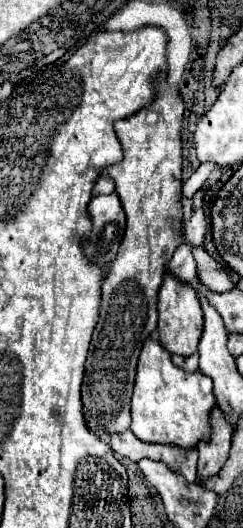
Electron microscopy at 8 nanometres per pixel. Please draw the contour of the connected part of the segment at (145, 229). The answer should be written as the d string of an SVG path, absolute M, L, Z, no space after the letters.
M161 80L157 86L157 98L143 108L141 112L115 122L115 132L121 140L125 158L103 170L115 180L115 192L121 198L123 210L127 214L127 228L123 242L119 246L117 258L111 264L107 278L103 280L103 302L101 302L101 318L95 326L87 366L85 366L85 380L83 380L83 408L87 426L101 438L109 440L109 434L125 432L129 428L129 402L135 382L135 368L141 346L145 338L157 328L157 292L159 282L165 276L169 258L173 256L175 248L181 244L181 118L183 118L183 100L177 92L171 92L167 82Z

